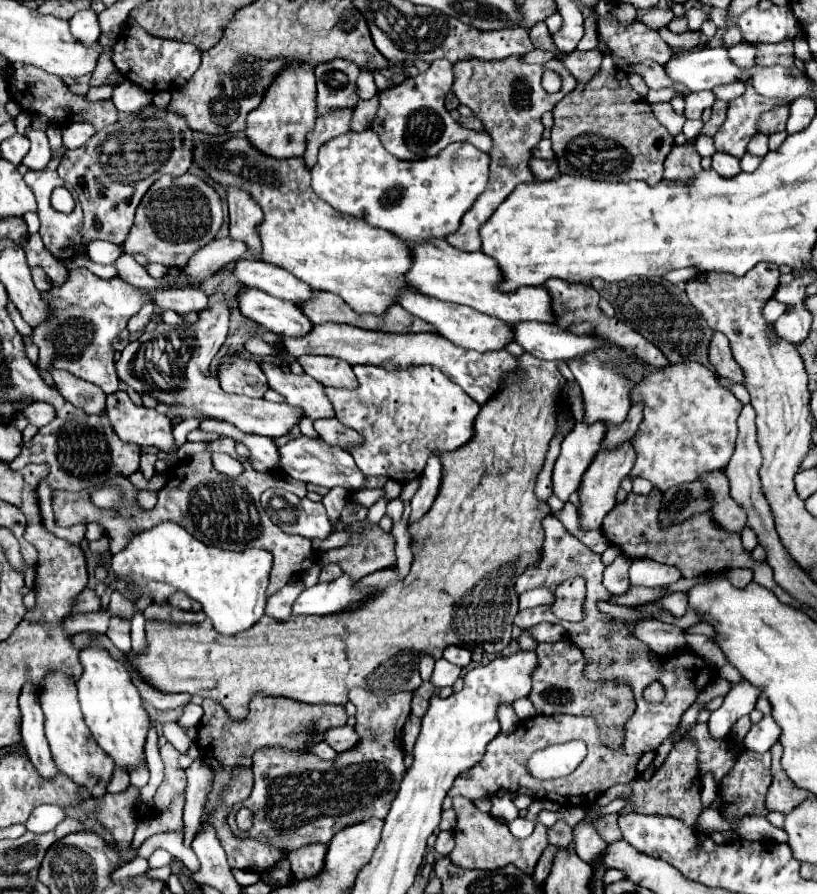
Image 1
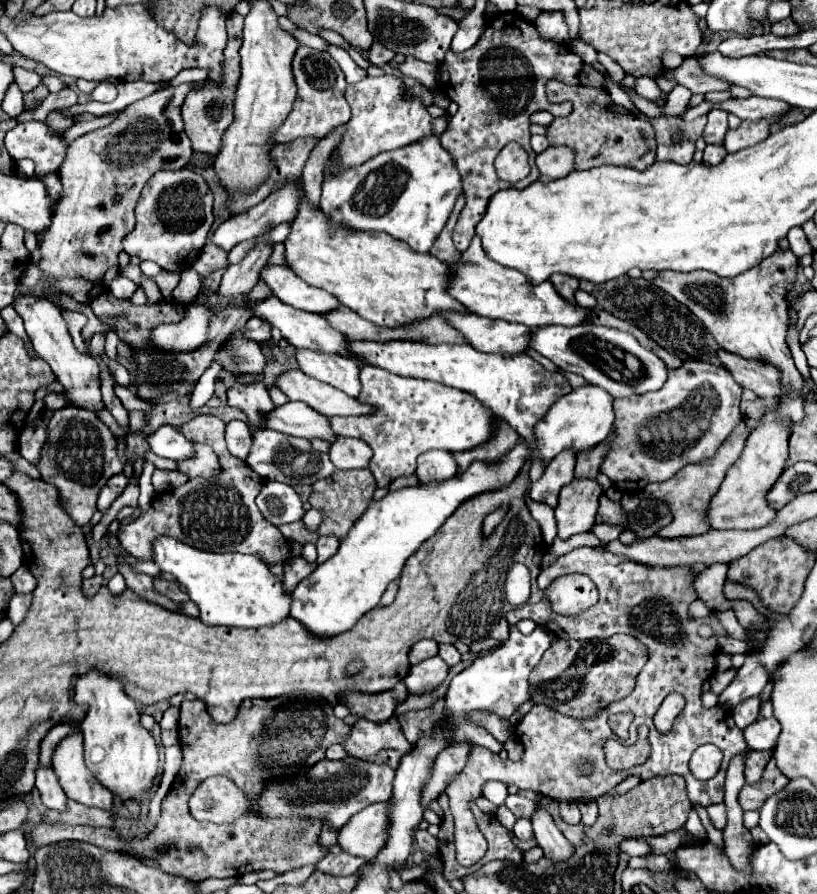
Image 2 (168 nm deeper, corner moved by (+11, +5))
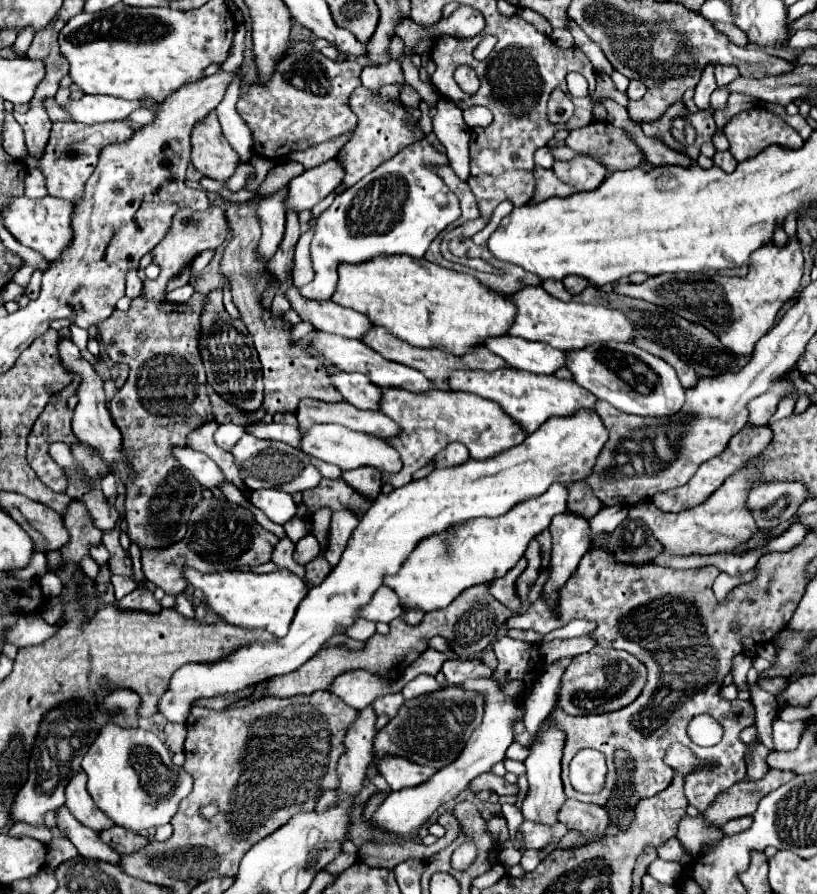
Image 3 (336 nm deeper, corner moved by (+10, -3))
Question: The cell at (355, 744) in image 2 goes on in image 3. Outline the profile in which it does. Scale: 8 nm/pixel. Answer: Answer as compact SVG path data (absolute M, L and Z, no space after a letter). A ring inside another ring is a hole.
M398 756L374 760L374 766L386 778L386 782L390 784L392 790L402 790L402 788L424 784L436 772L436 768L420 766L420 764L414 764L406 758L398 758Z

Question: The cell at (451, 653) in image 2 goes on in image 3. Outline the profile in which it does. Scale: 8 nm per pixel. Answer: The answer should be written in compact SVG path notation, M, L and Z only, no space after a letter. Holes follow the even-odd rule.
M456 658L448 660L442 666L442 672L446 676L446 682L450 684L462 684L468 678L490 678L490 668L482 664L482 658Z

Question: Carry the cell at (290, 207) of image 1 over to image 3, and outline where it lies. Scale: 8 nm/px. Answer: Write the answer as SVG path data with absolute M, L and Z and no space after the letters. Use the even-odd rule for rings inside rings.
M378 256L370 262L352 266L352 264L342 264L338 268L340 280L336 294L332 300L340 306L354 308L370 318L372 324L388 328L394 336L400 340L406 340L414 346L422 348L438 348L444 352L450 352L454 356L464 356L466 352L484 346L486 338L496 338L496 336L506 336L514 316L516 308L514 302L508 296L502 296L494 290L490 290L486 284L482 284L478 278L462 272L454 272L436 264L426 262L424 258L416 260L412 256Z

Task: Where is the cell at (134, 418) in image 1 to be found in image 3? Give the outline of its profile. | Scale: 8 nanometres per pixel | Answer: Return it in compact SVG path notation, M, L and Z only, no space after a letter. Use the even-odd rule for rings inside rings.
M172 448L174 456L180 460L180 464L184 468L190 470L190 474L206 488L206 490L212 490L212 488L220 488L226 478L222 476L222 470L214 464L214 460L210 460L206 454L202 452L196 452L192 448Z

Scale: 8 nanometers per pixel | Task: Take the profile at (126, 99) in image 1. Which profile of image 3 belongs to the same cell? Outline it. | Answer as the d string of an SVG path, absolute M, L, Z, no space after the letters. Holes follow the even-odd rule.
M84 94L80 100L68 100L62 108L70 114L72 122L92 126L92 124L100 124L100 122L126 120L134 110L142 108L142 104L114 98L114 96Z

